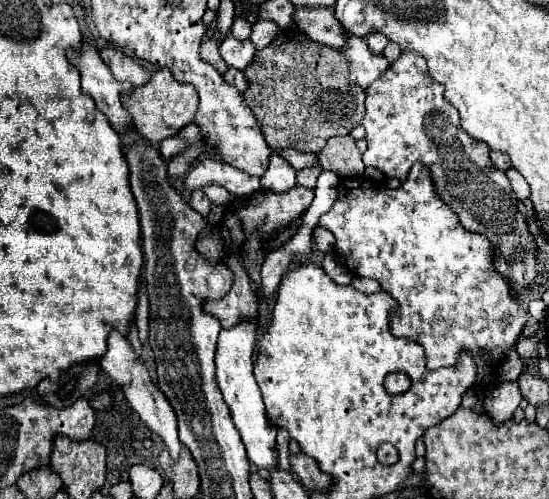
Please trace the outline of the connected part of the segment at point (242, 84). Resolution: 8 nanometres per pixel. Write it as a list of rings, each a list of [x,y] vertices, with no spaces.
[[[228,69],[228,73],[224,75],[224,79],[228,81],[228,83],[232,83],[240,93],[244,93],[246,91],[246,85],[248,85],[248,81],[246,81],[246,77],[244,77],[244,73],[242,71],[236,71],[236,69]]]

